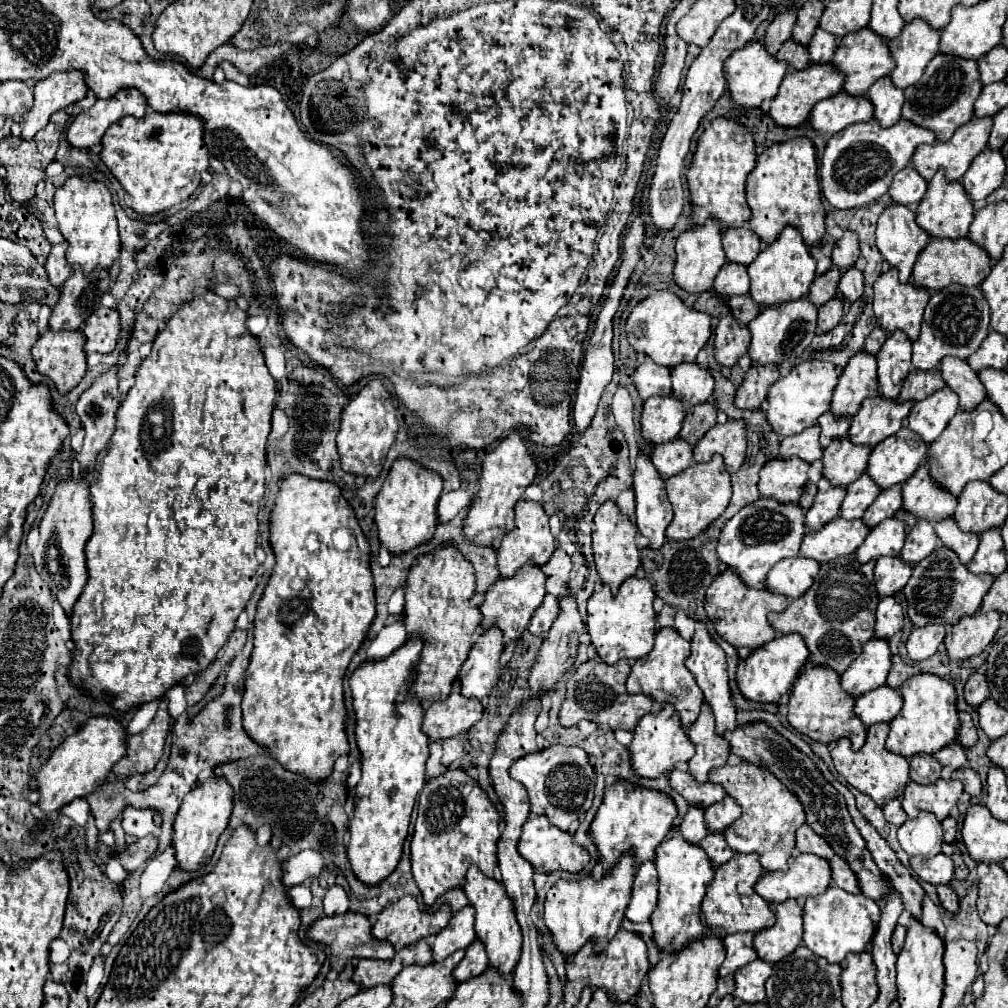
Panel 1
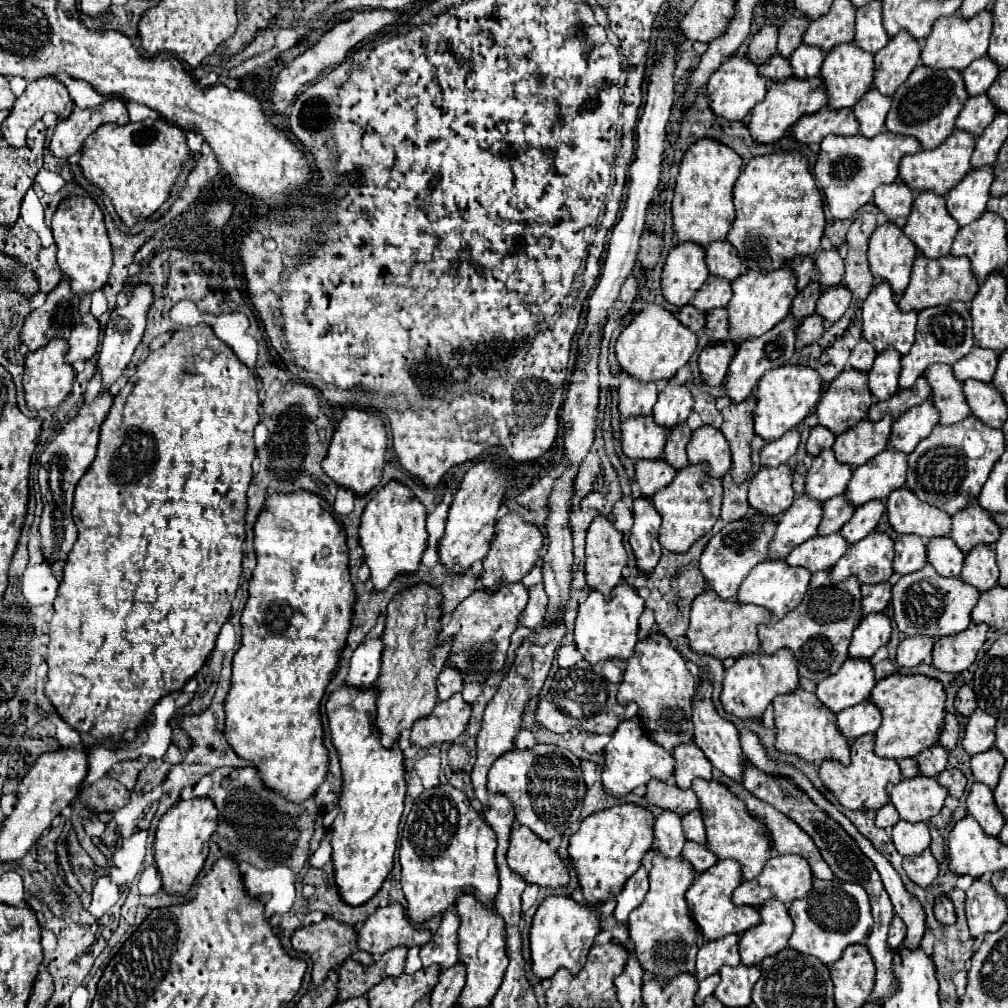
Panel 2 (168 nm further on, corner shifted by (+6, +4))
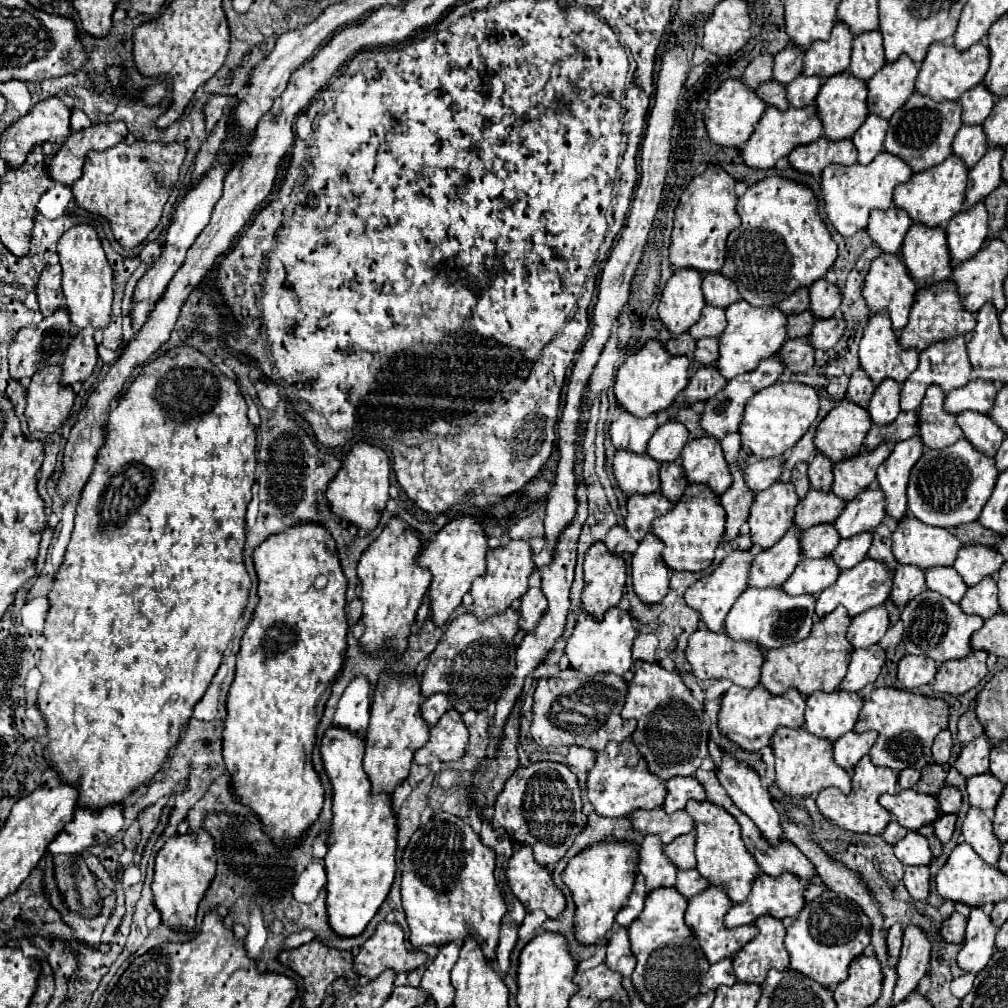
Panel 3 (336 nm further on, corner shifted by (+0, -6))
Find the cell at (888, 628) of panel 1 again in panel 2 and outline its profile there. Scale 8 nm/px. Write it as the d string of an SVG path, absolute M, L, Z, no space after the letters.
M868 613L856 627L850 643L850 657L870 659L880 645L886 645L892 635L892 621L886 613Z

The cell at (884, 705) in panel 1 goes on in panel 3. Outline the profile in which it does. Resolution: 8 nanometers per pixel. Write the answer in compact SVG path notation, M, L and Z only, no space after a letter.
M850 731L834 743L834 761L844 771L850 773L856 767L856 763L870 751L874 741L876 741L876 731L868 731L868 733Z

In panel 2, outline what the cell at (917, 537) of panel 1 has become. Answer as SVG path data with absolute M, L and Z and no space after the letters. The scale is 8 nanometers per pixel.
M900 535L896 541L896 557L894 557L894 571L900 575L914 573L922 569L926 563L926 545L916 535Z

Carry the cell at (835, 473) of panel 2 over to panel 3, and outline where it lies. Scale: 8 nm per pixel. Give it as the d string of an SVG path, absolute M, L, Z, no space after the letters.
M810 489L808 495L796 505L796 517L794 525L802 531L820 525L820 523L834 523L840 511L844 509L844 501L834 497L834 493L824 493Z

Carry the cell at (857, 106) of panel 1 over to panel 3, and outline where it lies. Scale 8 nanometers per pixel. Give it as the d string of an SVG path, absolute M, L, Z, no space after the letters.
M820 137L816 143L796 147L790 155L788 161L790 165L808 175L820 175L824 167L838 163L838 165L854 165L856 163L856 147L850 139L844 141L828 141Z

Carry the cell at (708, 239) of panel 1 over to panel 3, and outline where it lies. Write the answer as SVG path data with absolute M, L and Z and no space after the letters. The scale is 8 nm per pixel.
M680 269L666 283L658 305L658 315L670 333L680 335L698 323L700 311L706 305L700 283L702 275L694 269Z

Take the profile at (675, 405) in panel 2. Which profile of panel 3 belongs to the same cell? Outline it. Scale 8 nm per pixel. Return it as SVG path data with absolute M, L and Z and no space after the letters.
M666 421L652 435L646 455L654 457L654 461L658 463L672 463L680 457L680 451L686 445L686 439L688 439L688 431L686 427L682 427L682 423Z

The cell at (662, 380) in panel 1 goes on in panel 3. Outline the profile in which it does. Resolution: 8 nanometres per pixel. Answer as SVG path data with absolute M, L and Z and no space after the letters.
M622 411L618 415L618 419L610 425L610 441L616 449L644 453L650 437L654 435L656 429L658 429L656 415L638 419L638 417Z

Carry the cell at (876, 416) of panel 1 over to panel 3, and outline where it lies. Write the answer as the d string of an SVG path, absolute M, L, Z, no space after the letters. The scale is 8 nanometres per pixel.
M882 443L882 447L870 453L860 453L858 457L836 463L832 493L842 501L852 501L860 491L876 481L876 469L886 461L886 455L890 455L890 447Z

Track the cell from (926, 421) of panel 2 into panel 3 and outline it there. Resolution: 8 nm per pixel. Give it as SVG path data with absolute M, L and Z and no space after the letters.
M920 437L900 441L892 449L890 457L878 467L876 479L886 499L884 511L886 511L886 517L892 517L896 523L900 523L908 511L908 501L906 501L908 477L914 463L922 455L922 449L924 445Z

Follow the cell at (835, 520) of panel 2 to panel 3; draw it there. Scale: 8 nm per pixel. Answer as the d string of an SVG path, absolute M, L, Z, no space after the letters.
M814 525L808 531L802 531L800 535L800 547L802 555L808 559L818 559L830 555L830 551L840 543L840 537L834 529L834 525Z

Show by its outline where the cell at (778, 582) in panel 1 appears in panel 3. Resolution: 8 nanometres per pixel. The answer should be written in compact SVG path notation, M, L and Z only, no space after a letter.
M746 589L726 615L724 631L734 641L754 643L764 655L772 649L792 645L810 635L814 625L814 605L816 599L812 595L790 597L782 589Z

